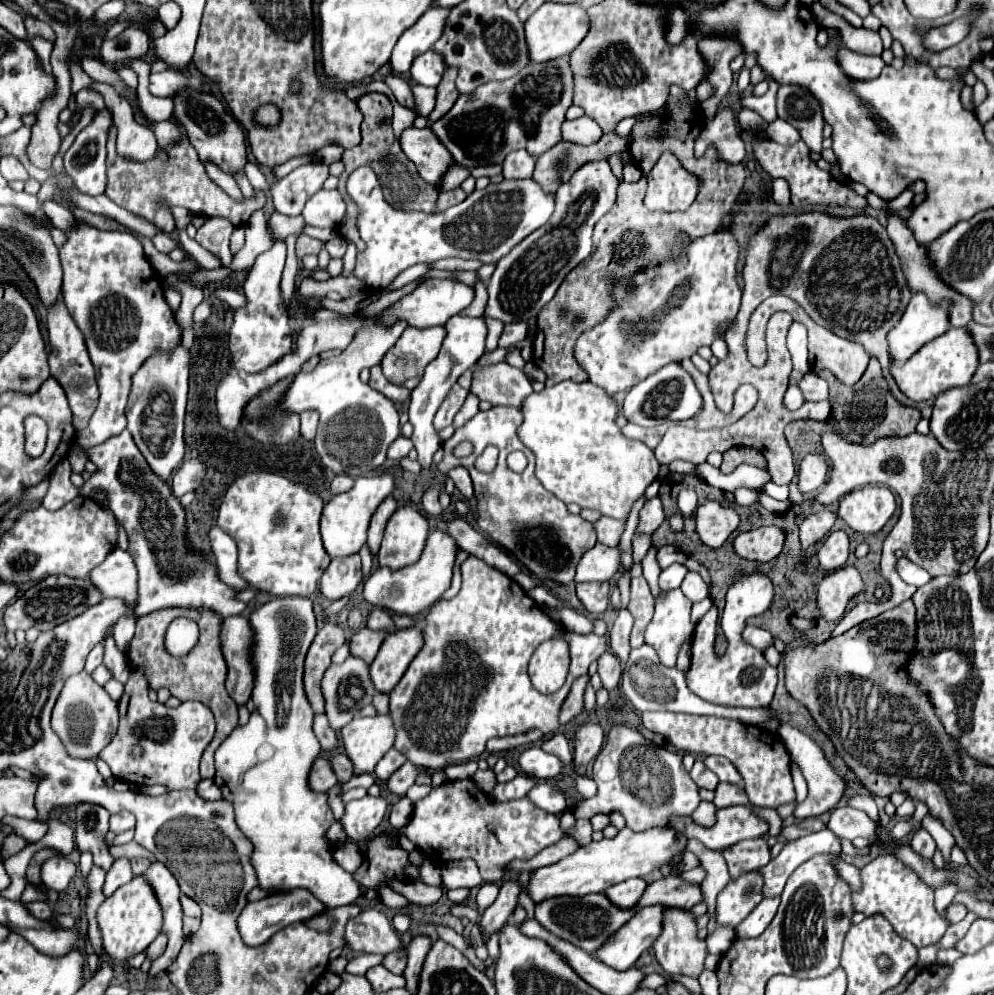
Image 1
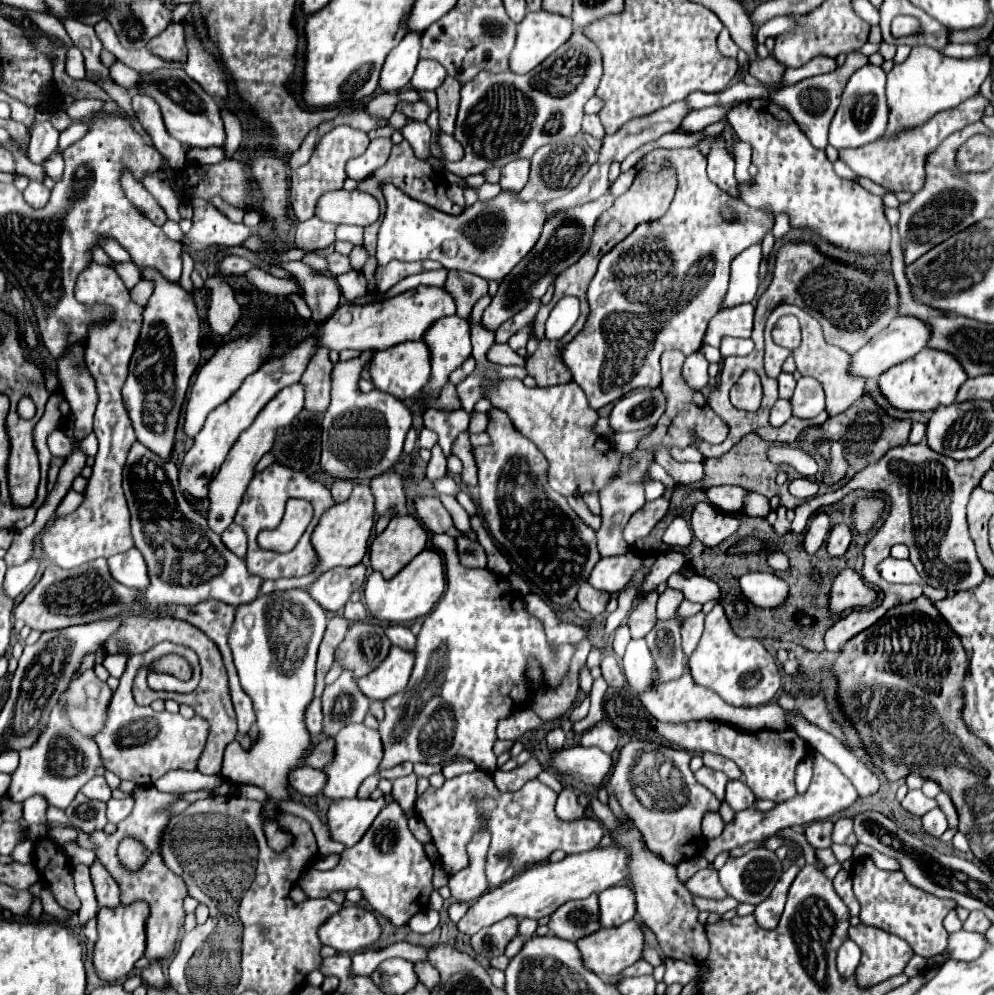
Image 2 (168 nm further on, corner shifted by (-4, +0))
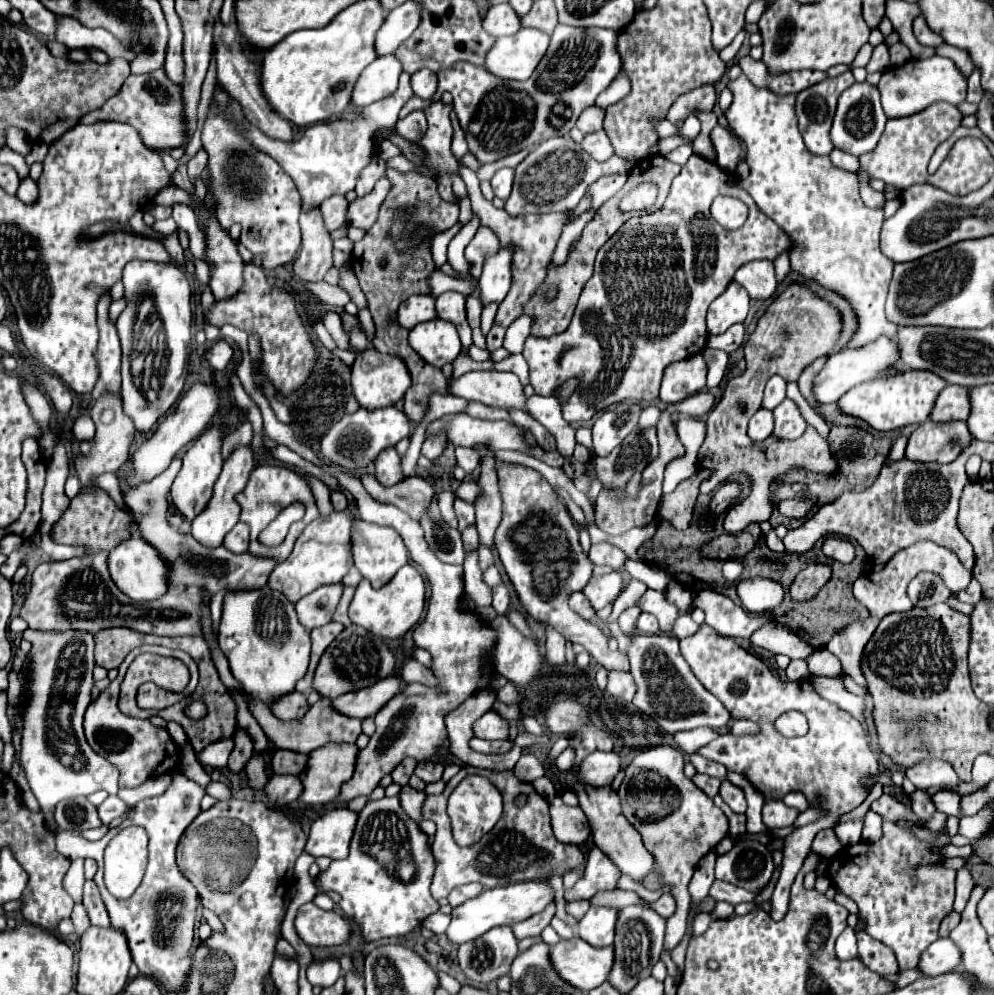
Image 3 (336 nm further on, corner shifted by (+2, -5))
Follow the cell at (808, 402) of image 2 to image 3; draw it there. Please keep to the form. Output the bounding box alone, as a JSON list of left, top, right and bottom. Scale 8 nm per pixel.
[772,399,806,441]

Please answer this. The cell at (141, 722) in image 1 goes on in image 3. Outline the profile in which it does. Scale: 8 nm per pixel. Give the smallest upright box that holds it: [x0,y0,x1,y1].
[84,645,198,787]

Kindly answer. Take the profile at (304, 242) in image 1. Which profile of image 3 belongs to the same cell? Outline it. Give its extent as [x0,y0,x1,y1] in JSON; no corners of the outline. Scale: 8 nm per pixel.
[320,195,348,231]

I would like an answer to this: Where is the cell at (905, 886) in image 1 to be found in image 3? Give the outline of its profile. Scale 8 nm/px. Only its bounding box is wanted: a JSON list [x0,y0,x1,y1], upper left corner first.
[826,793,956,969]

